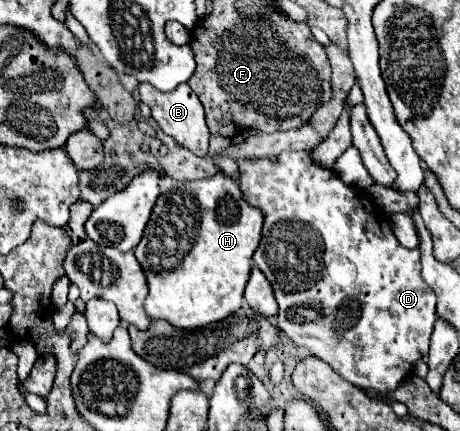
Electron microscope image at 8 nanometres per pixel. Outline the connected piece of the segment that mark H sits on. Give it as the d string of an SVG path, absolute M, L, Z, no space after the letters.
M216 173L214 177L206 177L206 179L198 179L198 181L172 181L170 187L164 187L162 183L162 191L160 191L160 197L158 197L158 205L154 207L154 213L144 229L144 237L142 241L138 243L138 247L134 249L136 253L136 259L140 261L144 273L146 273L146 279L148 279L148 297L144 301L144 309L146 313L152 317L152 319L164 319L168 323L172 323L174 327L180 327L180 329L196 329L196 327L204 327L204 325L210 325L210 323L216 323L216 321L222 321L228 317L228 313L234 313L236 309L240 309L242 305L242 295L244 295L244 287L246 287L246 281L250 277L250 269L252 269L252 253L256 251L256 247L260 245L260 237L262 237L262 223L264 223L264 215L260 213L260 209L248 205L248 201L244 201L242 193L240 193L240 185L238 181L234 181L232 177L224 175L224 173Z

